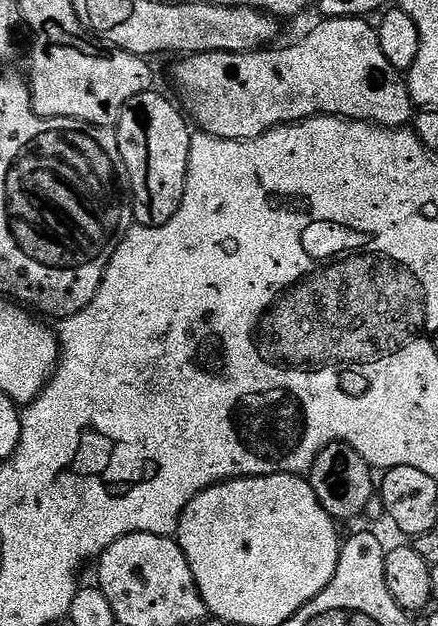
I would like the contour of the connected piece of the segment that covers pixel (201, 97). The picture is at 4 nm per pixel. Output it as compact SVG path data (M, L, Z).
M333 17L318 23L316 29L309 30L300 39L299 45L287 45L284 49L271 47L254 53L192 53L176 60L179 61L175 65L178 100L190 120L196 126L199 124L202 132L226 141L252 141L281 125L321 116L370 121L384 129L410 126L411 116L417 109L411 104L404 74L393 68L389 59L385 59L385 51L381 51L378 28L362 17Z

